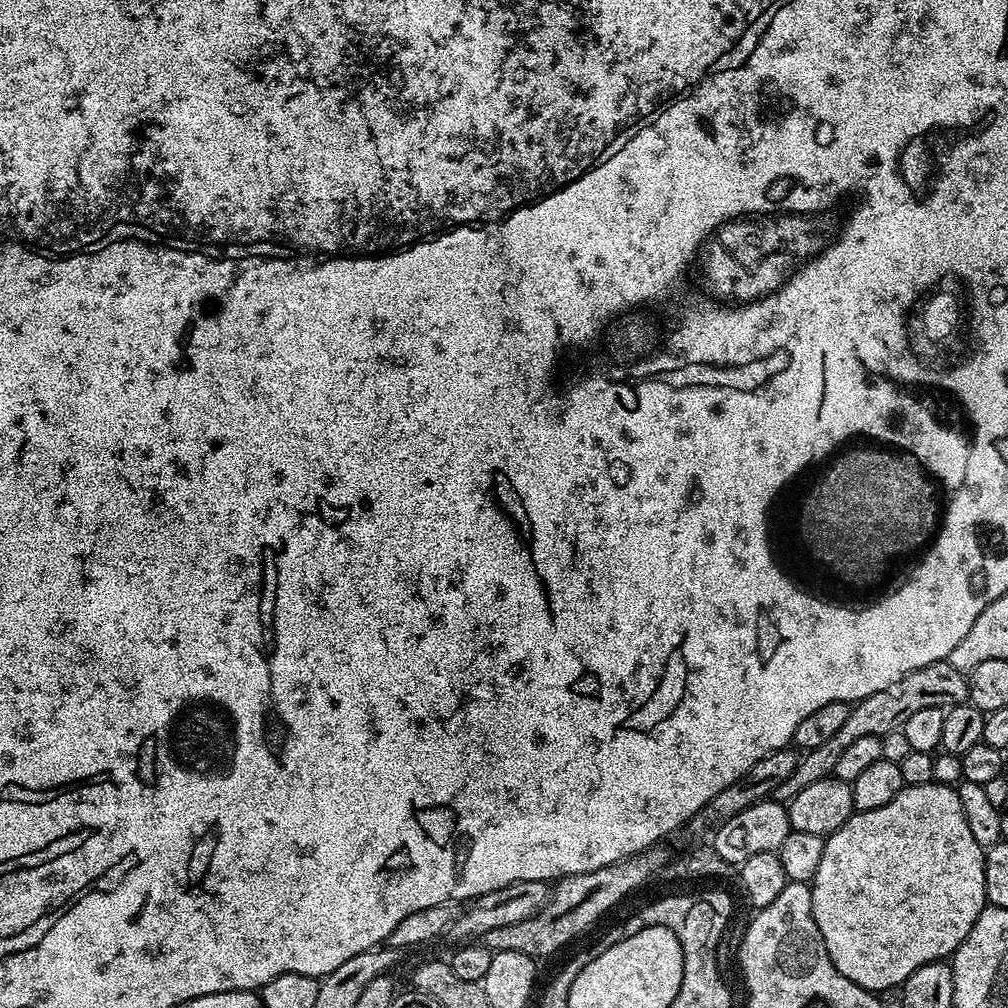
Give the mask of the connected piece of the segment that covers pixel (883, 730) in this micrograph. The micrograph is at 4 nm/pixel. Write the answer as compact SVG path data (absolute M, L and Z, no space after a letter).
M939 660L930 666L922 666L918 670L910 670L906 678L894 682L894 686L886 686L886 690L878 690L878 694L870 694L866 698L855 701L849 707L846 723L834 733L834 738L826 742L823 746L807 749L797 759L794 774L782 782L770 794L771 799L787 802L798 794L798 790L806 790L814 782L832 775L834 762L850 746L850 742L855 742L857 738L866 738L867 736L885 736L891 732L899 732L904 727L906 718L914 714L917 710L926 710L930 706L935 708L950 709L956 704L965 703L968 700L968 677L963 672L954 670L947 660Z

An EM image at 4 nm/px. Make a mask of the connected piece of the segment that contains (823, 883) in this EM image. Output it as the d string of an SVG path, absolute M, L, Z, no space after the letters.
M933 782L913 788L905 786L896 797L886 802L886 806L878 806L878 810L853 811L852 817L838 831L825 839L822 862L818 862L818 874L810 881L814 922L818 922L822 942L826 942L826 950L834 966L843 976L850 978L850 982L862 986L867 992L884 994L887 988L899 989L904 981L910 978L910 974L914 974L914 970L951 957L956 947L966 938L966 934L970 934L980 911L986 907L984 853L985 849L981 848L978 842L974 842L970 826L966 826L966 814L962 814L959 791L947 784Z

